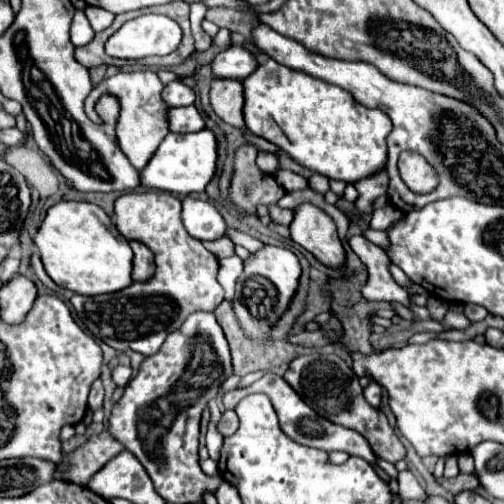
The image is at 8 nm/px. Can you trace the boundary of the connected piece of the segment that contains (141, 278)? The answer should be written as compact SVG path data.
M130 242L130 248L134 250L134 270L132 280L134 282L146 282L154 274L154 254L140 242Z

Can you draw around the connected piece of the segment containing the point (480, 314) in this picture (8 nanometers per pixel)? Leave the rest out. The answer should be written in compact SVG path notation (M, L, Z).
M466 304L464 314L466 314L466 318L470 322L480 322L480 320L484 320L488 316L488 310L482 308L482 306L476 306L476 304Z

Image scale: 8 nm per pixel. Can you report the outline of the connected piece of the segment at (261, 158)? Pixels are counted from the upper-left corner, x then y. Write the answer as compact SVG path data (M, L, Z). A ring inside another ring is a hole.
M260 152L256 158L256 164L264 172L276 172L278 170L278 156L270 152Z

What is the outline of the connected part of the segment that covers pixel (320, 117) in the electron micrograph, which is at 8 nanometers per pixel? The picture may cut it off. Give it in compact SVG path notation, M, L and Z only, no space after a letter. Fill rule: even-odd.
M268 58L244 80L244 98L246 128L280 146L312 172L354 184L386 166L386 136L392 130L390 118L380 110L364 108L334 84Z

